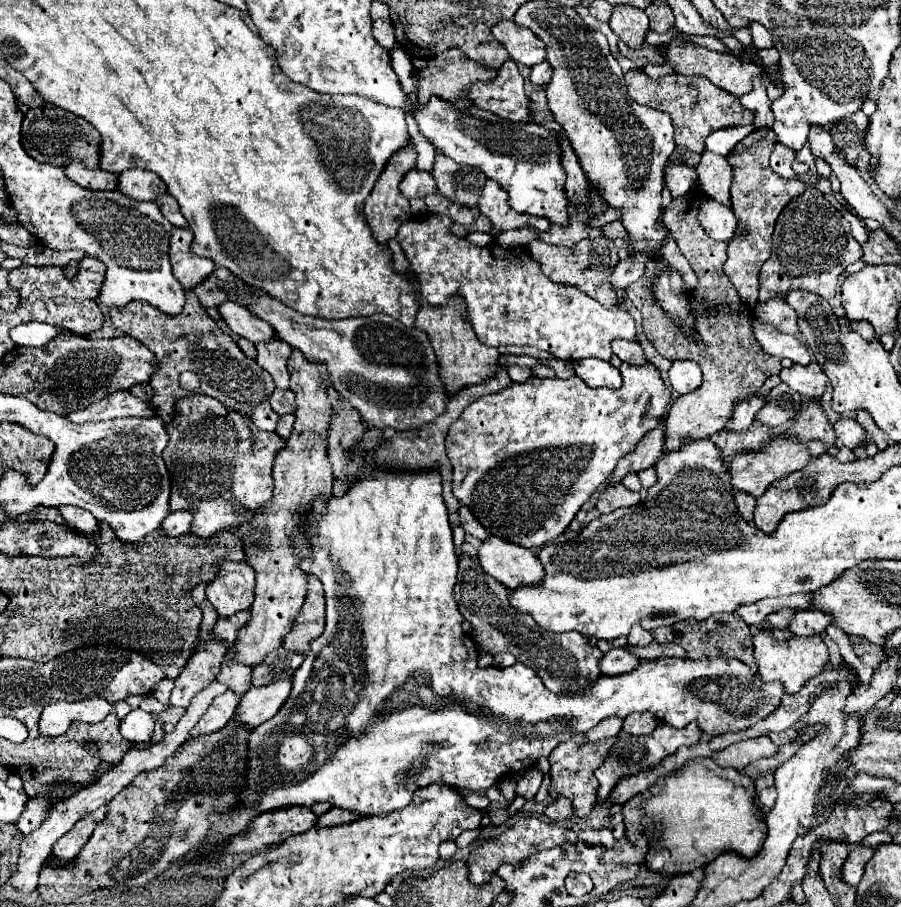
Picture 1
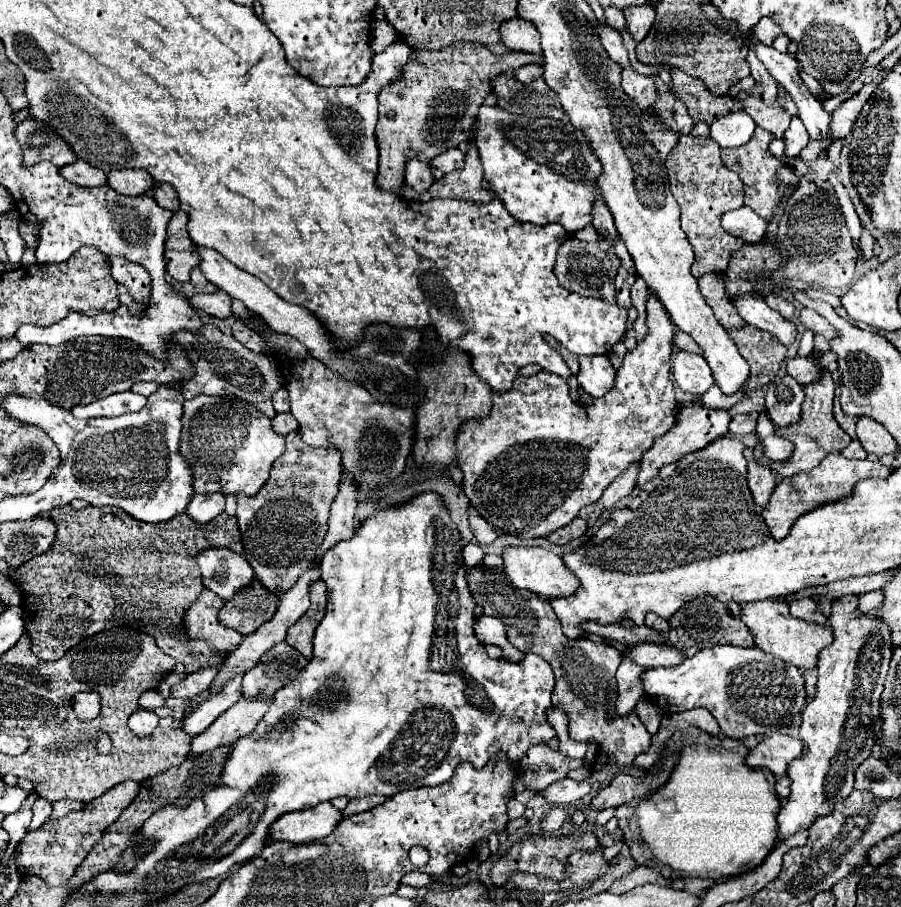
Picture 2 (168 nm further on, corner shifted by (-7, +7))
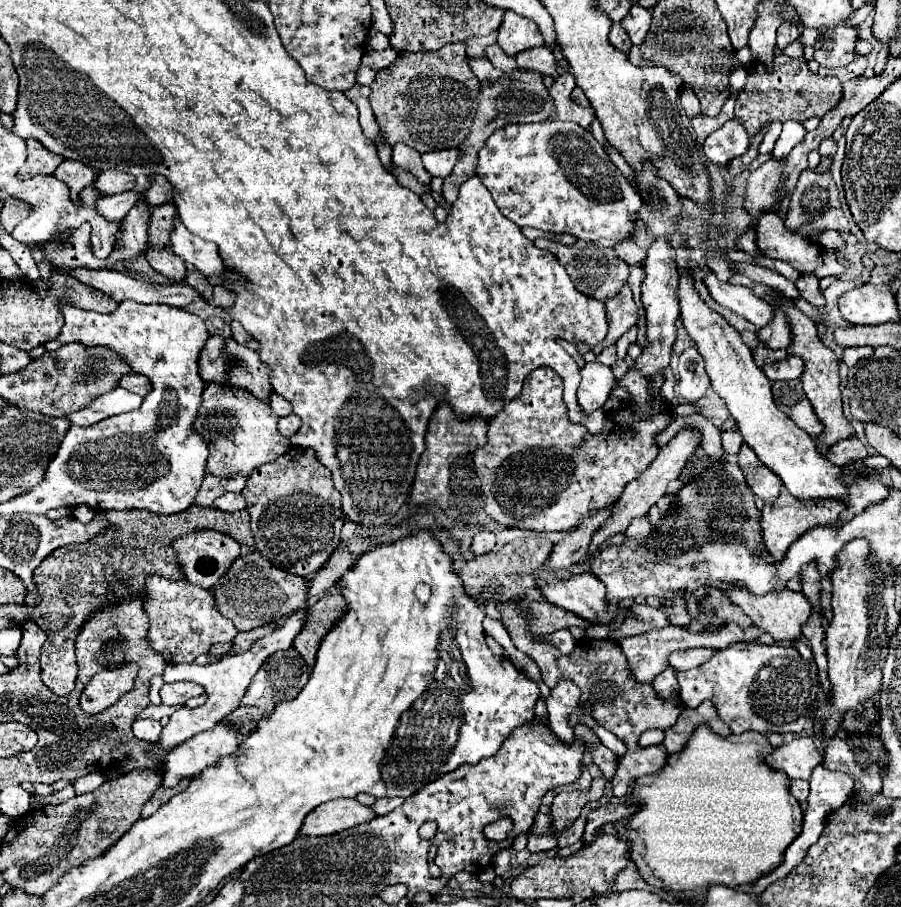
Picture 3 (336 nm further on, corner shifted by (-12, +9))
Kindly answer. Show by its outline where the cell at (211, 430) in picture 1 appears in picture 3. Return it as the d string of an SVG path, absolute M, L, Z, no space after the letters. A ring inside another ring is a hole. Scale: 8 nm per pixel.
M208 383L196 419L196 431L208 441L210 449L208 471L214 475L232 475L234 471L250 475L256 467L276 461L290 449L290 439L278 433L276 423L278 415L270 405L256 399L252 393L224 383Z

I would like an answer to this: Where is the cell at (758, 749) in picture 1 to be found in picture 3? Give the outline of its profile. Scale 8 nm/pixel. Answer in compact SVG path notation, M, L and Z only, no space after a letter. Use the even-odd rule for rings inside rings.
M794 737L792 743L774 749L766 763L784 771L790 779L810 779L814 767L824 763L824 755L812 737Z

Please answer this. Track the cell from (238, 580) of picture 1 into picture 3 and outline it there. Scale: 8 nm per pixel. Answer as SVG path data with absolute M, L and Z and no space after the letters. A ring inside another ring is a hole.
M212 529L182 535L182 537L174 539L172 549L176 551L176 561L180 563L184 577L202 589L214 587L220 581L220 577L230 569L232 559L238 559L242 555L240 545L230 535L224 535L224 533L212 531Z

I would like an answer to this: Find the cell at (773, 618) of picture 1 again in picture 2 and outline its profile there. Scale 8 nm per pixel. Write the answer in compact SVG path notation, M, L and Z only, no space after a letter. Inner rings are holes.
M813 599L793 601L793 603L789 605L789 609L791 609L791 615L793 615L793 617L805 619L805 621L815 621L815 623L827 623L827 617L817 611Z

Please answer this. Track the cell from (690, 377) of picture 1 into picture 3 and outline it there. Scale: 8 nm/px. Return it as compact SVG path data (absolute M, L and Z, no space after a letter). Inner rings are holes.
M688 347L680 355L680 363L678 363L680 395L688 403L698 403L706 395L708 387L710 387L710 379L704 371L704 359L700 359L700 353L696 351L696 347Z

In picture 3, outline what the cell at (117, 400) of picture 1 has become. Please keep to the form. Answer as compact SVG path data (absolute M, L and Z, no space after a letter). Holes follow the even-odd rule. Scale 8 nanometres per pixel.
M116 387L114 391L108 391L104 395L94 397L84 409L80 409L76 413L70 413L68 419L74 425L88 427L88 425L94 425L94 423L98 423L106 417L114 417L114 415L120 415L120 413L134 411L134 409L140 407L140 403L142 403L140 395Z

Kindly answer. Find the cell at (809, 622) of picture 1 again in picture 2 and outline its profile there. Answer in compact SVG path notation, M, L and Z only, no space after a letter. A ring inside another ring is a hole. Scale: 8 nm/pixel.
M881 589L861 594L858 597L858 610L864 613L874 612L883 599L884 593Z

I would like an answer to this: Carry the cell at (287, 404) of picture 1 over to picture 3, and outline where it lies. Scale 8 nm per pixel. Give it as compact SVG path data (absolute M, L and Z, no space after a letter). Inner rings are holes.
M270 393L270 407L274 409L274 413L278 415L278 417L286 417L286 415L290 415L292 413L292 405L282 397L282 395L278 395L278 393Z

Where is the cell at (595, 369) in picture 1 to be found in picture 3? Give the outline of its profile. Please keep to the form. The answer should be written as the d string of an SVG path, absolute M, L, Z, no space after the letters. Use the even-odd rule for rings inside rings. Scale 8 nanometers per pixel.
M598 361L586 363L580 373L582 373L582 381L576 391L576 399L582 413L592 413L604 405L616 379L612 375L612 369Z

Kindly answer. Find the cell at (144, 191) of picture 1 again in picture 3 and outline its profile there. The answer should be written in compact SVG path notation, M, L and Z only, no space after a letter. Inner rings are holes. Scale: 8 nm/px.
M98 171L98 177L94 181L94 189L100 195L114 195L114 193L130 191L134 189L134 185L136 185L136 179L122 171Z

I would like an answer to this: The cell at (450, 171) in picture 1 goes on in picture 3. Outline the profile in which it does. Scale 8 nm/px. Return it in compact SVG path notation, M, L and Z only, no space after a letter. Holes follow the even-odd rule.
M444 149L444 151L432 151L422 155L424 169L432 177L442 177L442 179L452 171L456 161L458 161L458 149Z

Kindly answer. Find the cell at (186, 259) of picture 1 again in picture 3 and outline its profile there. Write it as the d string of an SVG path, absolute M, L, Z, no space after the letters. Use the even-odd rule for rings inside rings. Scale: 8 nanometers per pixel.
M164 203L152 209L148 221L148 247L144 257L150 267L162 273L168 281L184 281L186 275L184 261L170 249L170 231L176 215L178 211L174 203Z

